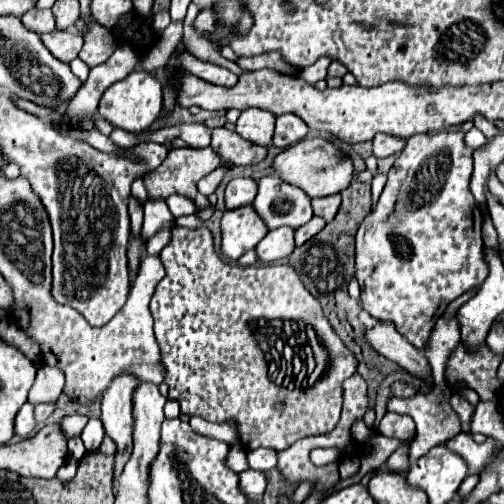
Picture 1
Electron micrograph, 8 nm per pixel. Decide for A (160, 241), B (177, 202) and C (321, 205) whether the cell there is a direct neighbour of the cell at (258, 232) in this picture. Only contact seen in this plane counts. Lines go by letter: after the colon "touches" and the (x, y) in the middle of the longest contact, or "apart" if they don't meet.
A: apart
B: apart
C: apart

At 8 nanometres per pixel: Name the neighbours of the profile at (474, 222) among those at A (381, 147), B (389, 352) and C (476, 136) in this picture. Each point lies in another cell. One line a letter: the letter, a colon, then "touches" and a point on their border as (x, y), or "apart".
A: touches (403, 148)
B: touches (401, 335)
C: touches (466, 143)

